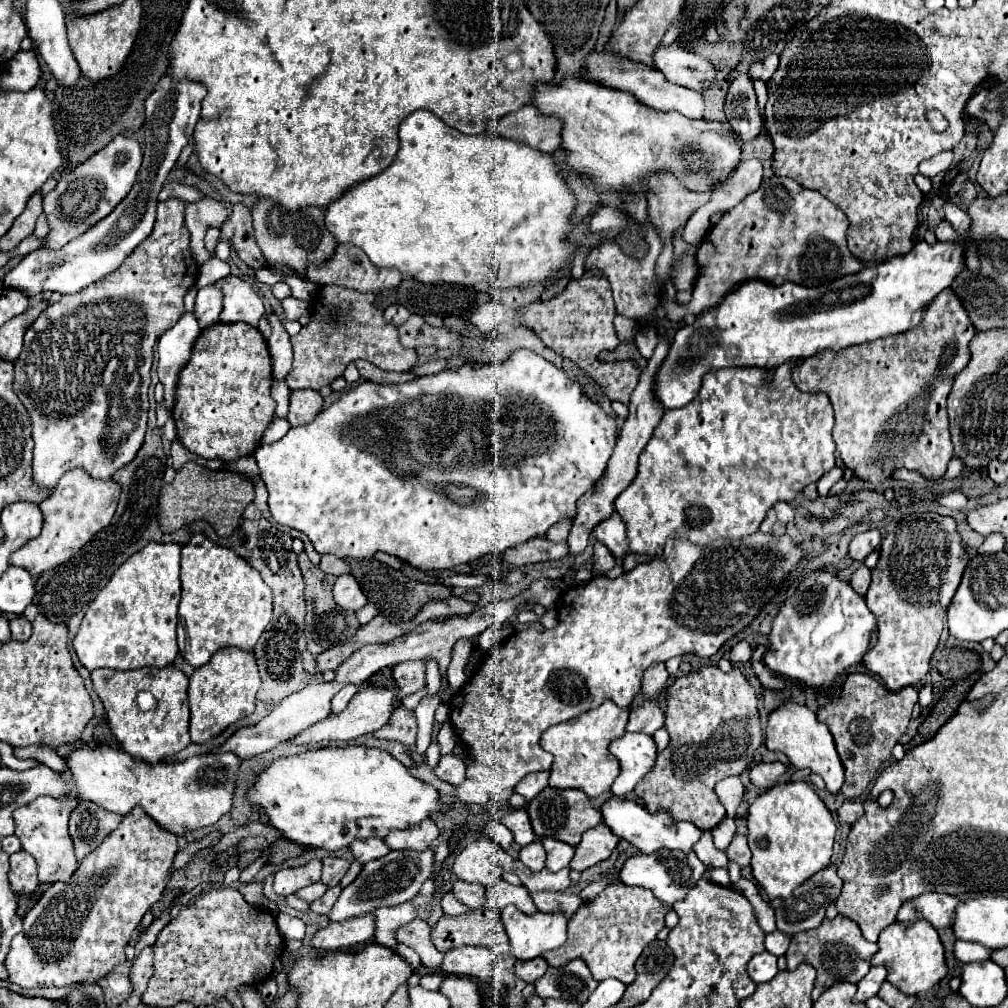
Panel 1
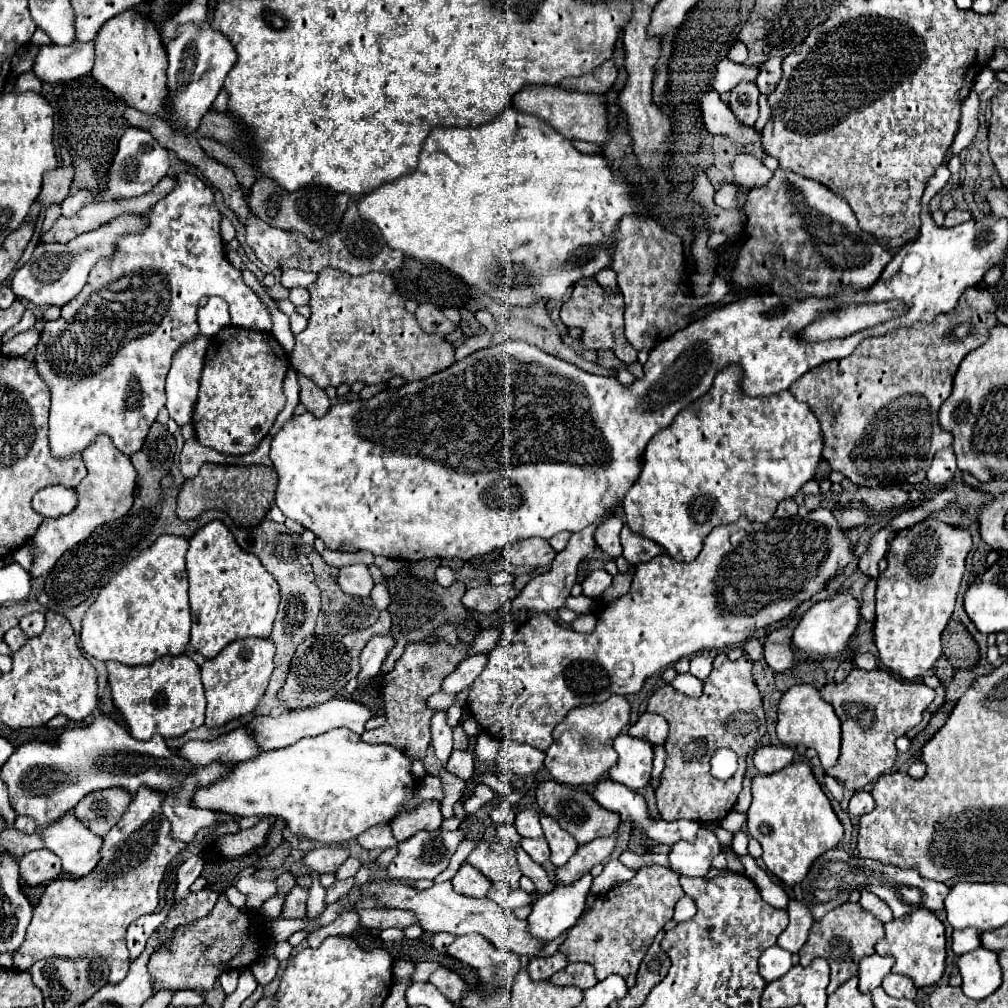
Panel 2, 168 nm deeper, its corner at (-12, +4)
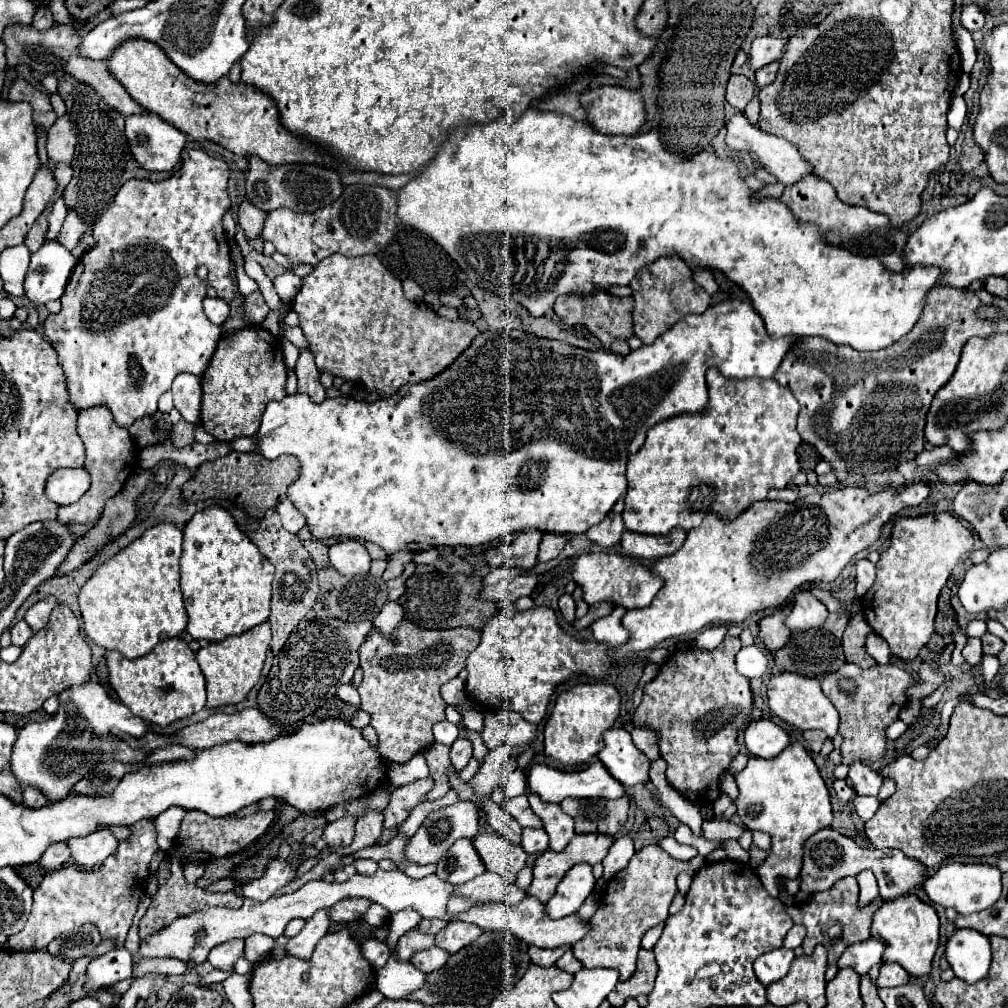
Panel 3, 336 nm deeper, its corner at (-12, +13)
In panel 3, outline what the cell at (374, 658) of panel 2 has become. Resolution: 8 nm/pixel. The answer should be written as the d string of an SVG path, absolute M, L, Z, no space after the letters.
M386 602L380 610L380 614L374 618L374 628L384 636L392 636L392 632L396 630L396 626L402 620L402 606L398 602Z

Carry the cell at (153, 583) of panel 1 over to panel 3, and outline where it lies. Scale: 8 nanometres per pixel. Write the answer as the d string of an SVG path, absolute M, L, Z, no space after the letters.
M164 522L148 528L138 540L112 556L108 562L104 562L78 594L86 636L106 650L118 650L126 658L144 656L152 652L158 642L180 636L186 630L188 622L180 590L180 554L182 530L174 524Z

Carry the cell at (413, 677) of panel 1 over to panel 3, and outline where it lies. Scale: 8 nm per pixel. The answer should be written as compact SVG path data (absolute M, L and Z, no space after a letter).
M406 620L400 622L400 626L394 630L390 638L382 638L372 630L364 644L360 646L360 668L364 670L364 680L358 686L360 694L360 708L372 716L370 726L378 734L378 750L384 758L396 764L408 762L416 752L426 750L432 742L432 726L440 720L444 720L446 702L440 696L440 686L448 680L456 678L458 672L464 668L464 662L468 654L480 644L480 632L472 628L450 628L450 630L424 630L416 624L410 624Z

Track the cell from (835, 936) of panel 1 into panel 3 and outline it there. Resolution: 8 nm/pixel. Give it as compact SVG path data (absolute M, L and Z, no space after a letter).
M848 876L838 880L830 890L826 892L818 892L812 894L812 898L804 904L804 906L790 906L790 912L786 912L794 922L804 924L808 934L802 942L804 954L812 954L814 946L822 944L828 950L828 970L826 970L826 980L832 980L838 974L838 958L840 954L852 946L854 942L862 942L870 938L870 926L872 926L872 918L878 910L878 906L882 904L882 898L876 898L874 902L866 904L866 906L858 906L858 884L856 878Z

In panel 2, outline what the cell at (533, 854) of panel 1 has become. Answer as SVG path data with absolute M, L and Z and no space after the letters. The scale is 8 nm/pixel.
M544 837L538 839L522 839L520 841L522 849L536 861L536 863L544 863L550 859L550 851L548 851L548 843Z

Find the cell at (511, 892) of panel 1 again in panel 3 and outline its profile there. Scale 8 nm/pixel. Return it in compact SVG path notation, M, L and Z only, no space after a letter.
M484 872L472 882L456 886L456 898L448 904L448 912L450 914L464 912L466 908L478 902L502 902L512 906L512 904L518 904L524 896L526 892L520 886L504 882L498 874Z

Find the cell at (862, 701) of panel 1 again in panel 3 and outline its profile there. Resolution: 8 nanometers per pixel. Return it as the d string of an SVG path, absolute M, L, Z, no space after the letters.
M844 664L840 670L824 676L822 692L834 702L840 712L840 734L842 734L842 764L852 766L852 762L878 762L886 754L886 728L898 720L900 710L908 704L906 690L920 684L920 680L906 670L886 664L860 668L856 664Z

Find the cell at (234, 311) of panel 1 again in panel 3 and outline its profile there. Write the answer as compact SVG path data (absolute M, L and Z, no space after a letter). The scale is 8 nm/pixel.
M184 150L182 152L182 160L184 164L168 178L162 182L150 182L150 180L128 180L116 194L116 198L112 200L112 204L108 206L108 210L104 210L104 214L100 214L100 218L96 218L94 222L94 230L92 236L96 238L94 248L90 248L80 262L76 264L72 278L66 286L64 296L60 298L62 302L62 310L58 314L48 314L48 318L44 320L44 334L46 340L54 346L56 354L58 354L58 362L64 370L66 376L66 390L68 390L68 400L72 402L74 410L84 410L84 408L94 408L94 406L106 406L112 414L118 426L122 428L130 428L132 422L136 422L142 416L148 416L152 412L156 412L156 404L158 398L170 388L172 380L176 374L180 372L190 372L200 376L206 368L208 362L216 350L218 338L220 338L220 330L216 328L216 324L212 324L204 310L202 310L202 300L206 298L206 282L202 282L196 276L196 268L200 264L204 264L208 268L208 278L210 284L216 288L218 296L226 302L232 301L237 294L238 282L232 276L232 260L230 260L230 246L228 246L228 238L224 234L222 228L222 218L230 208L230 200L228 200L228 192L226 192L226 182L228 182L228 164L220 158L210 158L208 154L204 154L202 150Z

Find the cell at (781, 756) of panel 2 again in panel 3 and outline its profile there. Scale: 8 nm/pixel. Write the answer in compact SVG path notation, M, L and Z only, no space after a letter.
M754 720L744 732L746 748L758 758L776 758L784 748L790 746L788 734L772 720Z

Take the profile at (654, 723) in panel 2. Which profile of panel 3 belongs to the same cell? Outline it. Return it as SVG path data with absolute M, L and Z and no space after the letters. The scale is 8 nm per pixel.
M634 726L632 728L632 742L636 744L638 750L642 750L650 760L656 760L660 756L658 750L658 736L652 728L642 728L642 726Z

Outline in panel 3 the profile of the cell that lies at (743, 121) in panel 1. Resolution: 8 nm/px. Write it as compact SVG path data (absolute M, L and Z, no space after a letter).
M732 76L728 82L728 90L726 90L726 100L738 108L740 112L744 112L744 108L748 106L748 102L752 100L752 96L756 94L756 86L752 80L748 80L746 76Z

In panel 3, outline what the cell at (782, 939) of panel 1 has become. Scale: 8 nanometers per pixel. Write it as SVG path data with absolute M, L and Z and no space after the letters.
M794 924L790 928L790 932L786 934L786 938L784 938L784 948L790 948L792 950L792 948L800 946L802 940L804 940L804 936L806 936L806 928L802 924Z

